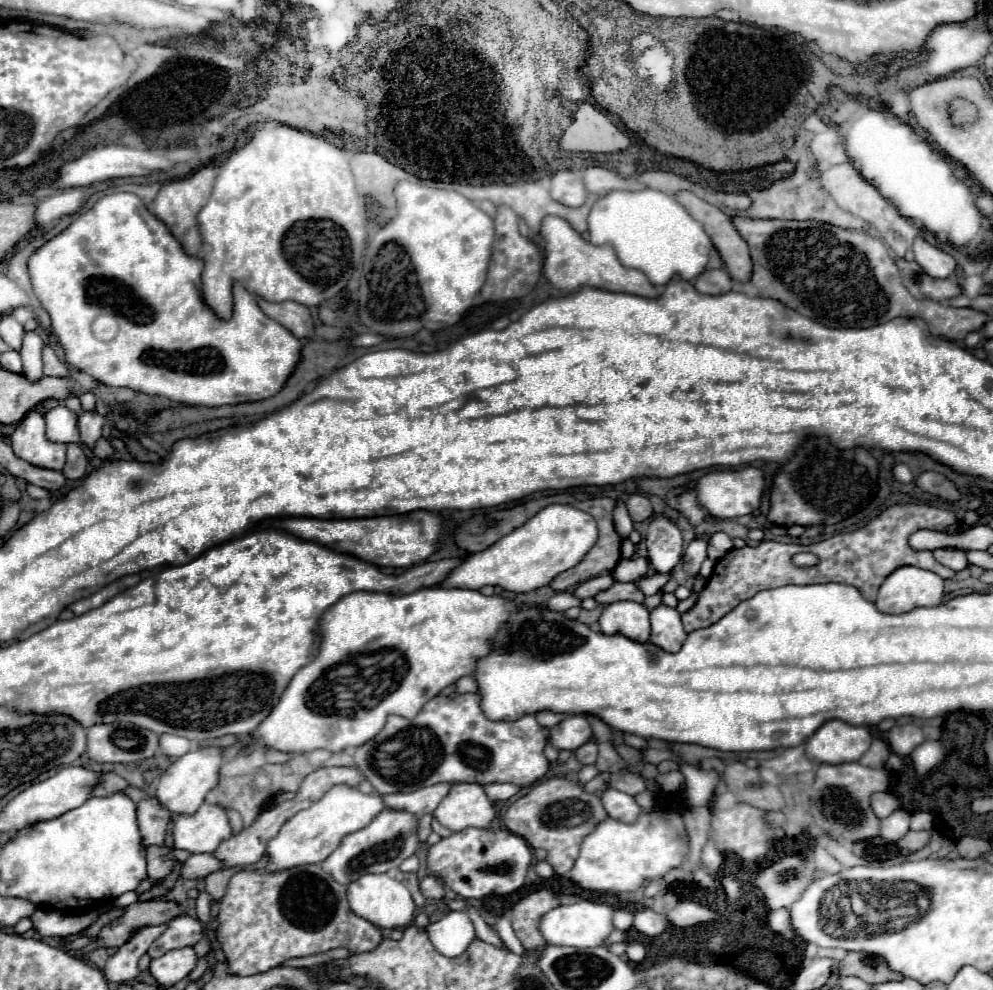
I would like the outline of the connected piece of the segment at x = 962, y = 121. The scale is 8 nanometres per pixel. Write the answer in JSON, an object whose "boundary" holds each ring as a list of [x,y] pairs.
{"boundary":[[[953,97],[947,105],[947,115],[953,125],[969,125],[977,119],[977,107],[963,97]]]}

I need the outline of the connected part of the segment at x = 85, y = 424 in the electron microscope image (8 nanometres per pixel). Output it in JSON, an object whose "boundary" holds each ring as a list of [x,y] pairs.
{"boundary":[[[83,411],[79,415],[79,433],[81,433],[81,443],[93,449],[95,441],[101,437],[101,427],[105,423],[105,417],[99,415],[97,411]]]}

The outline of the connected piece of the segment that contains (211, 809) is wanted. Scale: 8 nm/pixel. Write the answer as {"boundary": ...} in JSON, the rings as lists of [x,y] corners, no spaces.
{"boundary":[[[207,801],[193,815],[175,815],[173,825],[175,849],[185,849],[191,853],[213,853],[219,843],[231,835],[225,809]]]}

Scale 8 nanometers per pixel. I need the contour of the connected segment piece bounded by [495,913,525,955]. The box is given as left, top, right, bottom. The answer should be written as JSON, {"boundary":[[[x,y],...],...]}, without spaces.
{"boundary":[[[501,913],[501,915],[497,917],[495,929],[507,948],[519,955],[523,955],[523,953],[525,953],[521,942],[517,939],[513,931],[511,921],[509,921],[509,917],[507,917],[505,913]]]}

